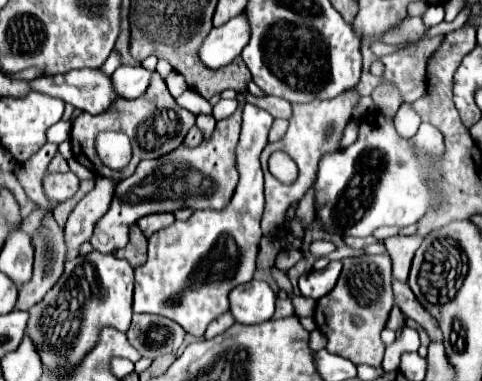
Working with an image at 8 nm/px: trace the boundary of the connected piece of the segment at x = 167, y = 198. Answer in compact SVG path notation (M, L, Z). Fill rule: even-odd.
M244 103L238 105L232 117L218 121L212 137L206 143L200 143L194 149L180 145L178 149L160 159L140 161L136 171L128 179L118 183L110 211L96 221L94 233L90 237L92 247L100 253L112 253L114 249L124 247L128 243L130 225L150 213L172 213L184 207L224 209L230 203L238 183L234 149L242 123L242 107Z

